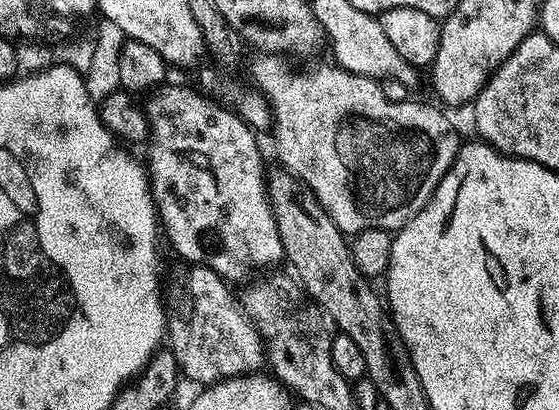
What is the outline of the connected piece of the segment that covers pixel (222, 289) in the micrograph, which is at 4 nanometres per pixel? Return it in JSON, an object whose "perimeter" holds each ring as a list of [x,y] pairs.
{"perimeter":[[[201,264],[191,265],[190,270],[178,270],[170,278],[170,287],[164,290],[166,312],[166,334],[168,349],[178,362],[181,377],[191,378],[198,384],[221,382],[224,378],[234,378],[241,374],[253,374],[264,366],[264,343],[258,330],[243,313],[236,294],[229,290],[227,279],[222,278],[212,268]]]}

